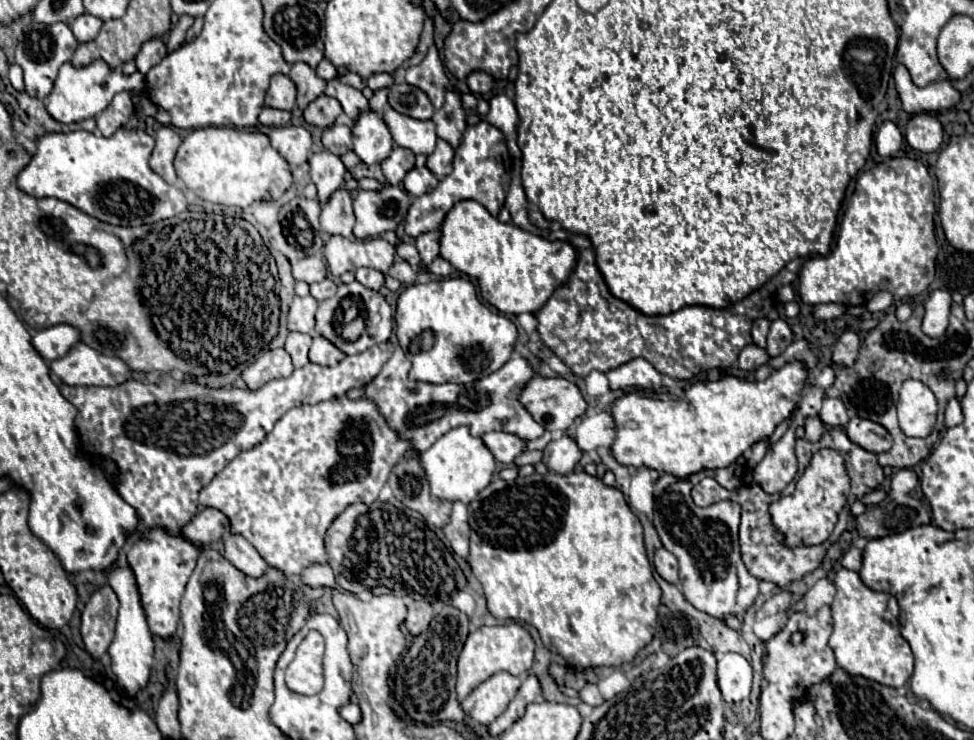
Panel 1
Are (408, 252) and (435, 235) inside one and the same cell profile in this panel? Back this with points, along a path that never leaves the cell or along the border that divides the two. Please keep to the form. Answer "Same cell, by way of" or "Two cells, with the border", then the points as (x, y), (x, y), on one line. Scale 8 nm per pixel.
Two cells, with the border (413, 241), (414, 245), (417, 247), (417, 250), (419, 251), (419, 254), (421, 255), (423, 261), (422, 267)

